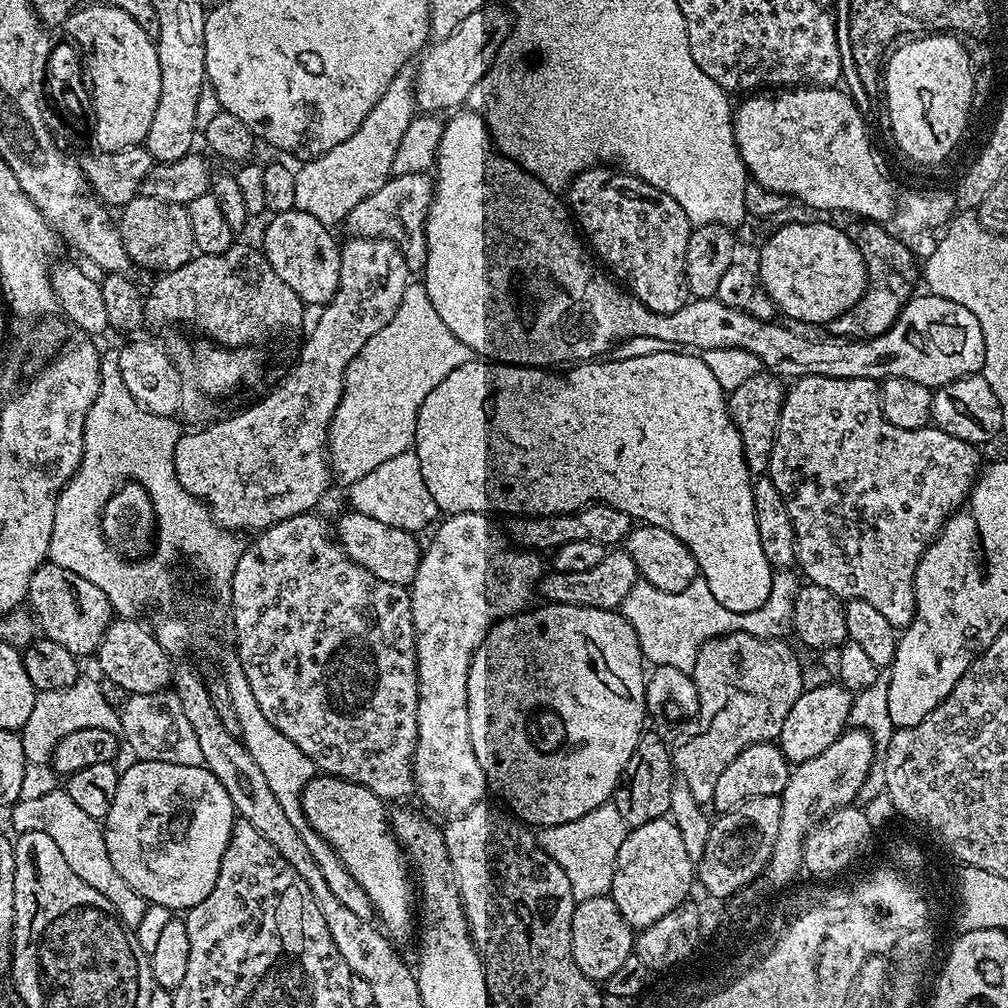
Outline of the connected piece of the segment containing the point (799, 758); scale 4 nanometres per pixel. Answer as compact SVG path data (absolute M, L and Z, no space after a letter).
M825 682L817 688L805 687L800 693L798 702L790 706L790 714L786 714L786 722L782 722L782 730L778 743L782 754L789 765L810 762L817 754L822 754L830 742L837 740L849 727L848 715L851 712L853 693L838 682Z

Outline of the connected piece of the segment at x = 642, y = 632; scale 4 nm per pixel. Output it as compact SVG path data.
M776 570L772 574L770 594L758 610L749 612L735 612L726 610L714 594L710 594L710 586L706 586L703 578L697 578L686 586L686 590L667 592L658 590L654 586L638 582L626 594L620 603L619 611L634 626L634 634L638 634L638 644L642 650L645 661L649 665L674 666L677 670L691 673L698 650L708 640L716 636L725 636L731 632L745 632L763 640L775 640L783 637L792 627L794 614L794 598L798 581L797 573L792 570Z

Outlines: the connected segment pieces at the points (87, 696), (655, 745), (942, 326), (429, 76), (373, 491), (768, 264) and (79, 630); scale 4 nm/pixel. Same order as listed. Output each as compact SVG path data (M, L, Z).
M81 678L66 690L50 690L39 693L34 702L34 710L30 710L30 718L26 718L24 727L18 735L22 742L22 750L26 754L29 765L44 766L52 759L52 751L74 730L110 730L119 733L120 713L113 701L106 695L105 689L99 688L92 680Z
M645 731L644 735L638 738L638 746L634 746L634 754L630 754L630 762L626 762L614 793L618 814L622 814L629 829L642 826L646 822L663 820L669 815L673 783L674 769L669 745L664 745L664 740L658 733Z
M460 110L455 113L452 121L448 120L442 130L441 141L437 144L436 161L434 165L434 187L432 189L432 201L428 207L428 217L424 223L426 234L426 262L422 269L422 283L430 302L434 304L434 310L438 310L438 318L446 322L450 334L458 338L458 342L466 342L469 353L480 358L487 358L492 362L502 364L519 364L521 366L560 366L563 360L568 362L588 362L593 358L605 355L604 351L613 346L634 338L659 338L669 346L679 346L684 350L695 350L703 354L706 350L718 350L719 348L741 348L750 350L760 359L761 365L777 378L799 378L802 376L825 376L826 378L866 378L883 382L889 378L906 378L910 382L918 382L930 390L942 387L944 384L954 382L963 376L971 376L979 373L984 366L984 339L982 338L982 326L978 326L978 318L966 310L966 306L958 306L958 302L950 302L946 298L938 298L931 294L913 295L908 304L899 312L899 316L885 333L878 337L868 339L837 339L831 338L828 342L809 342L793 332L784 330L780 323L768 320L759 320L751 316L751 311L742 308L724 306L720 300L709 298L707 300L689 299L674 314L658 314L650 310L631 292L625 290L607 271L596 269L597 261L593 253L586 247L570 209L563 199L560 200L553 189L546 187L541 180L534 178L522 166L515 164L512 159L497 150L492 143L492 135L489 134L484 120L476 112Z
M492 2L485 3L483 8L474 10L474 14L470 14L470 18L462 18L462 22L449 36L439 37L435 41L436 45L433 43L423 53L419 59L419 62L421 61L420 69L414 72L416 107L421 113L444 114L447 108L459 109L467 101L470 90L474 90L474 86L478 86L478 82L486 74L486 70L491 66L493 58L498 54L498 50L504 44L510 31L509 13L503 7L500 8L495 8Z
M409 450L382 462L382 466L370 470L358 482L347 489L348 500L355 511L366 514L369 518L378 518L378 522L386 522L386 526L398 526L398 530L406 530L413 534L429 524L437 523L441 508L430 498L430 490L426 490L426 481L422 479L422 466L418 466L415 451Z
M784 224L760 252L758 280L783 315L826 326L862 298L867 290L867 266L859 247L843 227Z
M51 562L43 564L30 578L26 604L39 631L58 646L66 646L77 658L95 653L114 619L112 606L98 586Z

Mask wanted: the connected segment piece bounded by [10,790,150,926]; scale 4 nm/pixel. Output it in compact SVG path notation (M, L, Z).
M53 790L42 794L42 798L19 799L10 809L12 824L17 833L21 832L45 832L54 838L58 850L62 850L62 858L70 862L70 870L86 882L86 886L94 886L98 894L106 898L108 907L120 917L126 926L140 924L144 915L150 911L148 901L143 900L137 892L129 886L126 878L114 870L114 862L110 862L110 854L106 850L104 841L104 830L101 821L90 818L79 806L74 806L74 798L66 790Z

